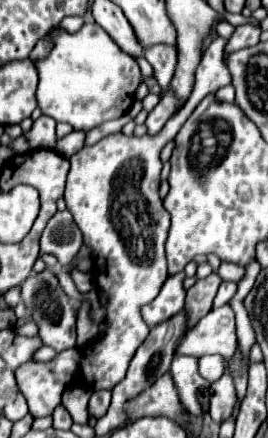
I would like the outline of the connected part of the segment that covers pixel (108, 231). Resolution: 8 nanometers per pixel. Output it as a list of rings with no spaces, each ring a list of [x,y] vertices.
[[[216,38],[202,54],[202,62],[196,68],[196,86],[188,98],[188,102],[182,106],[182,110],[178,110],[166,124],[164,128],[156,134],[156,136],[126,136],[122,132],[114,132],[104,136],[100,142],[96,142],[94,146],[86,146],[80,152],[76,152],[70,158],[70,172],[68,172],[68,182],[66,182],[66,206],[74,216],[74,222],[78,224],[78,228],[84,234],[84,242],[92,248],[92,258],[94,258],[94,278],[100,290],[104,290],[108,294],[108,314],[106,314],[106,322],[108,322],[108,330],[102,336],[102,340],[94,340],[90,346],[76,350],[70,348],[66,352],[60,352],[52,362],[26,362],[16,370],[16,380],[18,380],[18,388],[20,392],[26,396],[28,406],[30,406],[30,414],[34,418],[44,418],[50,416],[54,412],[54,408],[60,404],[62,392],[66,390],[68,384],[72,382],[84,382],[86,386],[94,388],[94,390],[104,390],[104,388],[114,388],[118,382],[122,382],[122,378],[126,376],[130,358],[134,356],[136,348],[144,342],[144,338],[148,336],[150,328],[148,324],[142,320],[140,316],[140,308],[148,302],[152,302],[164,280],[168,278],[168,270],[166,270],[166,256],[164,256],[164,244],[168,238],[168,230],[170,230],[170,214],[162,204],[162,198],[158,194],[158,186],[160,186],[160,170],[162,170],[162,162],[160,162],[160,152],[162,148],[174,140],[174,136],[178,134],[178,130],[182,128],[182,124],[186,122],[186,118],[192,114],[192,110],[198,106],[198,102],[208,94],[214,92],[226,84],[230,84],[230,72],[224,66],[224,38]]]

